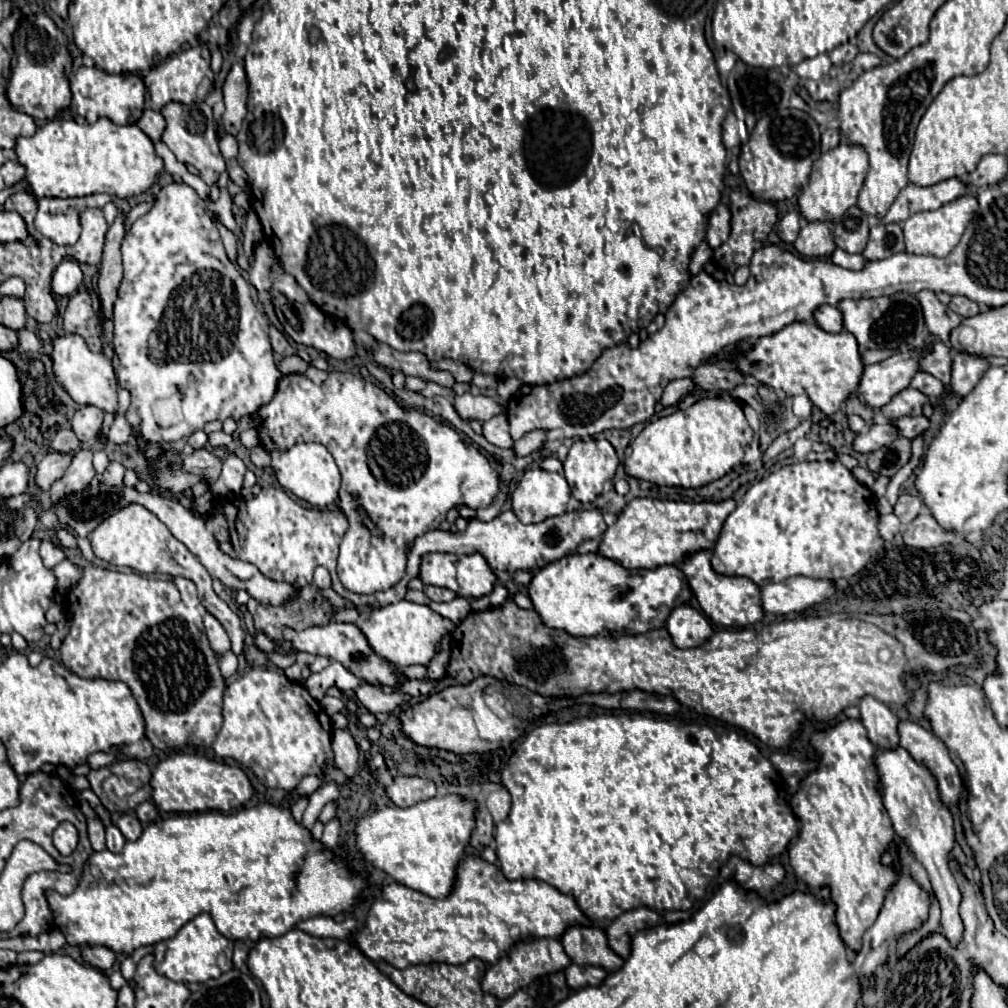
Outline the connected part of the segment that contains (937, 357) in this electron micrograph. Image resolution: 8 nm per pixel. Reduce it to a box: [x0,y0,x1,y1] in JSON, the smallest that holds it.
[920,342,952,392]

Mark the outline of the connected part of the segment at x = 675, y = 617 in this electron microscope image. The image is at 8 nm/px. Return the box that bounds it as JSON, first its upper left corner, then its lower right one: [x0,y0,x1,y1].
[666,604,712,648]

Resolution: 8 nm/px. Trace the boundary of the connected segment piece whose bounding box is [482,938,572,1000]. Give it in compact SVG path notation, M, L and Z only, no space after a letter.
M554 938L524 940L524 942L518 942L510 954L500 958L498 964L488 968L488 972L482 980L482 988L484 988L484 992L496 996L498 1000L504 1000L504 998L510 998L516 990L526 988L538 976L546 976L550 972L560 972L560 970L568 968L570 964L572 964L572 960L566 956L560 940L554 940Z

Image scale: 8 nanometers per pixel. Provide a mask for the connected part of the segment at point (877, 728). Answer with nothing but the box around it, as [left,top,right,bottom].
[860,696,898,748]

